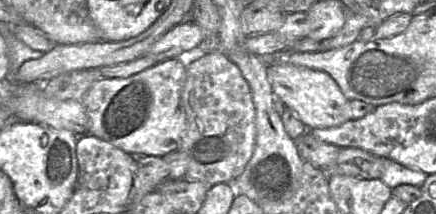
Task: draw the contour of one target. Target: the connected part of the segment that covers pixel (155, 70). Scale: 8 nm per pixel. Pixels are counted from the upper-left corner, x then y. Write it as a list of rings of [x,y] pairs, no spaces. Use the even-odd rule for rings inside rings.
[[[178,59],[164,60],[128,77],[102,78],[85,93],[81,102],[88,116],[88,133],[132,156],[157,156],[177,150],[188,127],[181,94],[187,65]]]

